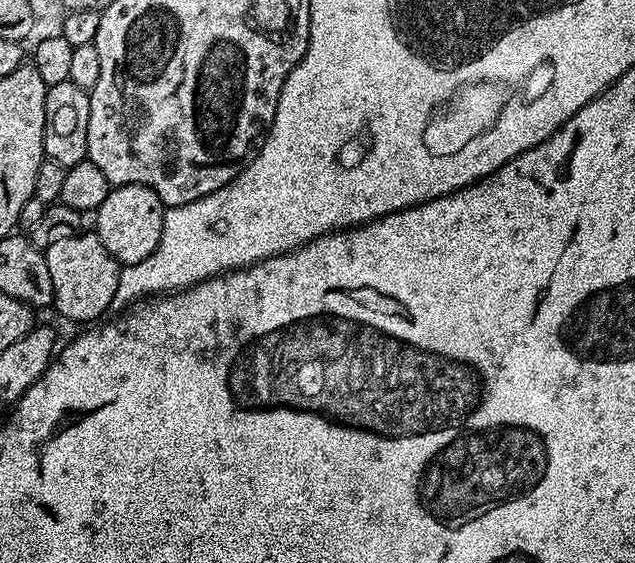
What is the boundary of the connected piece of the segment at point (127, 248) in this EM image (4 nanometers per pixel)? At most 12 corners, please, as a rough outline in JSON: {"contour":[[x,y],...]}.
{"contour":[[146,185],[113,186],[94,234],[117,263],[146,261],[165,210]]}

